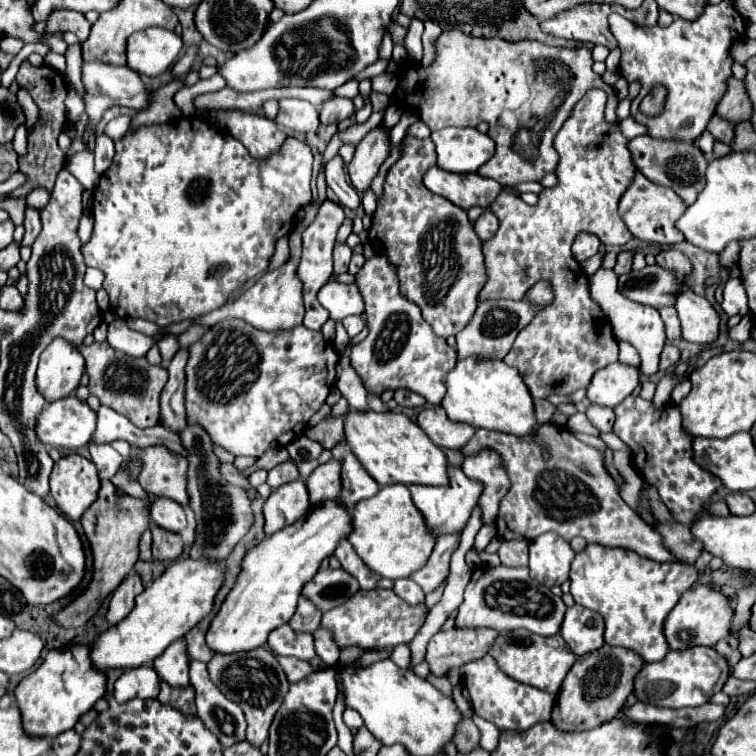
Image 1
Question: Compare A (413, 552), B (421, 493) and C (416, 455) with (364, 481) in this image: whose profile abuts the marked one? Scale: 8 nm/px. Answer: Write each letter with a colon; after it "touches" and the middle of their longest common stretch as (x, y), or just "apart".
A: touches (365, 498)
B: apart
C: touches (363, 467)

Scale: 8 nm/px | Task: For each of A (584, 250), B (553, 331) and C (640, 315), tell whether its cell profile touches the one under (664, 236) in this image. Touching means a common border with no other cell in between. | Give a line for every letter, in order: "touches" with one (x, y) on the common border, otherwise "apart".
A: apart
B: touches (618, 206)
C: apart

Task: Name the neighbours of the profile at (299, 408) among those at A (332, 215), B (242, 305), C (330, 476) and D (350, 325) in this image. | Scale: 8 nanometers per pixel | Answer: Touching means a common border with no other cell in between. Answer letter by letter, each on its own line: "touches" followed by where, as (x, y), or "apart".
A: touches (309, 328)
B: touches (241, 320)
C: apart
D: apart

